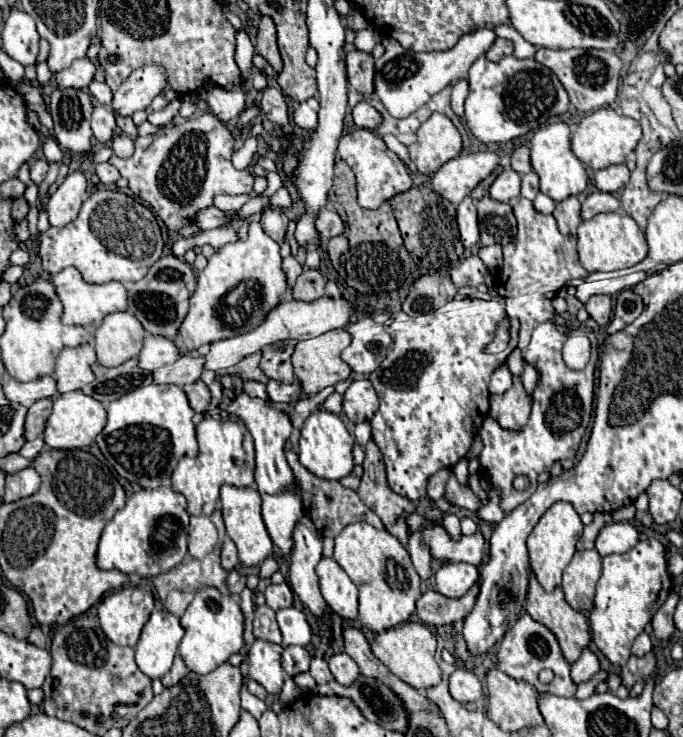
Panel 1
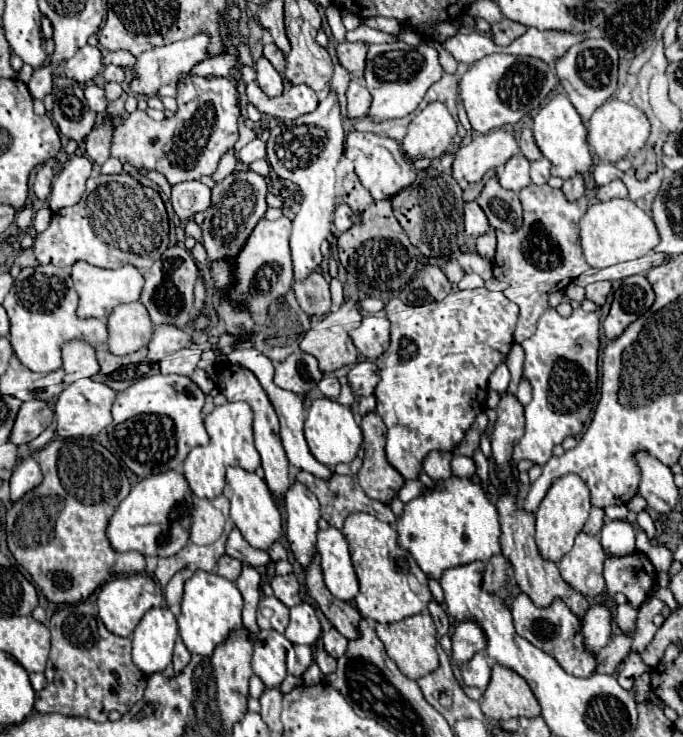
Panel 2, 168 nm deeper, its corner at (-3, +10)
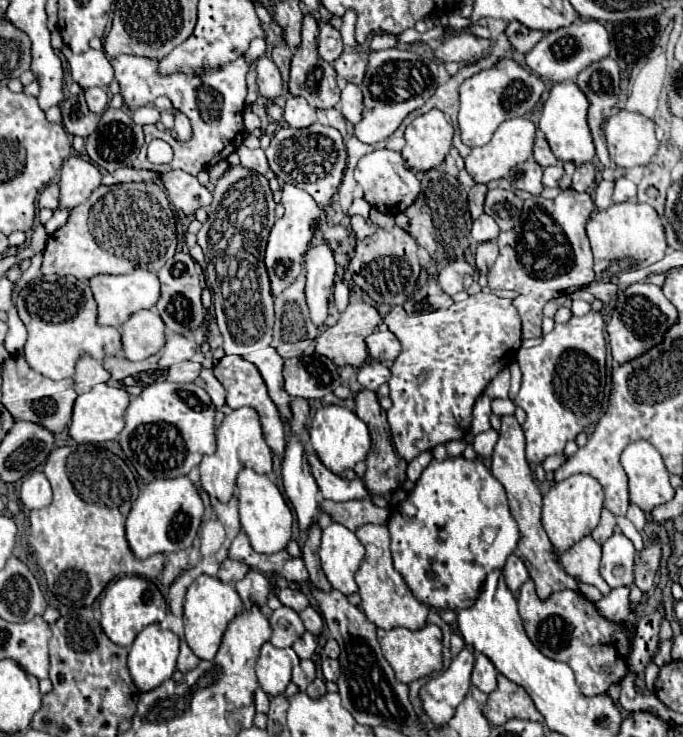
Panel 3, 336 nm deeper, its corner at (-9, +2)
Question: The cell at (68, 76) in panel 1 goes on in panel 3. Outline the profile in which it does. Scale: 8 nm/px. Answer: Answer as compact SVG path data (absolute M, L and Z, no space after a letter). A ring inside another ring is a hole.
M90 48L84 54L70 56L68 64L72 70L74 82L78 82L82 88L90 88L90 86L106 88L114 80L114 70L110 66L110 60L100 50Z

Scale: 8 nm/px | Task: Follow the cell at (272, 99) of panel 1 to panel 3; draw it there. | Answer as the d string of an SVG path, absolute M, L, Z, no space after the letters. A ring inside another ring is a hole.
M262 56L256 60L256 74L258 74L258 90L264 98L278 98L282 94L282 78L276 64Z

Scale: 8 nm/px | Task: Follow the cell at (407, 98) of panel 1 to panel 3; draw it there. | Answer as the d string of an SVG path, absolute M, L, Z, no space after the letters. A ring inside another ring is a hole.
M398 48L372 52L370 56L366 78L362 82L364 110L362 120L354 124L354 136L364 144L378 144L386 140L412 110L424 106L424 102L434 94L438 86L438 64L436 60L412 50Z

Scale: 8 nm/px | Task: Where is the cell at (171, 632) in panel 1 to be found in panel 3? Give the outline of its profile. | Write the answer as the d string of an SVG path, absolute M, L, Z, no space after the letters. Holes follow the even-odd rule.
M160 624L146 626L130 646L128 672L140 692L158 688L176 670L178 636Z

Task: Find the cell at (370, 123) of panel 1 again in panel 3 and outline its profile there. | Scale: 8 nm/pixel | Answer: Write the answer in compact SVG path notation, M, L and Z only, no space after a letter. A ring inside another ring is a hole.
M348 82L342 88L340 110L348 122L352 122L352 124L360 122L360 118L362 118L362 90L356 84Z

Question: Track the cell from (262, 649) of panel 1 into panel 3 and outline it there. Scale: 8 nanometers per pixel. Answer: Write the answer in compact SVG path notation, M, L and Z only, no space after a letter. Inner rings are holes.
M266 642L260 650L258 662L256 662L256 676L260 682L260 688L268 696L278 696L286 692L286 686L292 678L292 658L286 650L272 646Z

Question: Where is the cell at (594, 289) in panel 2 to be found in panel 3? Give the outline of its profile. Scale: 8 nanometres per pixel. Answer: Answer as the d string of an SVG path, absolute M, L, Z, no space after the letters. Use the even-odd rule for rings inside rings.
M592 282L586 286L586 290L592 292L592 295L598 300L602 300L604 304L608 304L616 296L618 286L612 282Z

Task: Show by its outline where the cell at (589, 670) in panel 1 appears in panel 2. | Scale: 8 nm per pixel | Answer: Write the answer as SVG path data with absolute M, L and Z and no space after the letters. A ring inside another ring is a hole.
M598 604L588 608L586 616L584 616L584 626L582 626L582 634L584 634L584 650L588 650L590 654L596 654L598 650L602 650L608 640L610 640L610 618L612 618L612 608Z

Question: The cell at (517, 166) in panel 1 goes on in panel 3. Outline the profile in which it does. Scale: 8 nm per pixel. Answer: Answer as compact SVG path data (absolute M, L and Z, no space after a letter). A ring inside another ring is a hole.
M538 130L536 132L536 144L534 144L534 160L540 164L540 166L552 166L552 164L558 164L558 158L554 158L544 134Z

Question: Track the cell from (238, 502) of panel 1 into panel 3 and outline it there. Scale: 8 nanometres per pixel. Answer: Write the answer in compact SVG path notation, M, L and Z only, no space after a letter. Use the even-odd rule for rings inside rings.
M246 468L238 474L238 500L240 500L242 530L248 534L254 550L258 550L260 554L274 554L284 550L292 536L294 518L278 486L268 476Z

